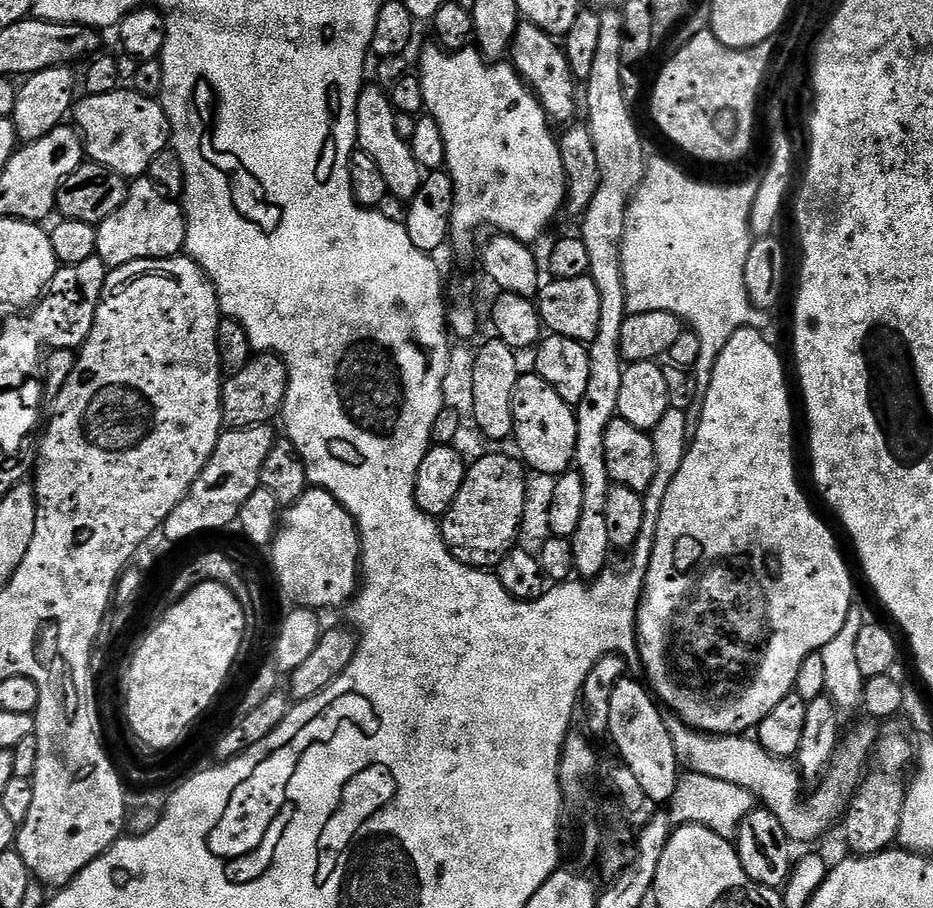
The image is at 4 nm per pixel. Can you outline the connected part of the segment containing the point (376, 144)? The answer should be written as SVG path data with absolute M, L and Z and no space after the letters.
M365 86L360 89L356 111L356 143L359 151L370 154L374 166L378 166L387 195L397 196L398 199L404 200L403 202L410 202L420 189L422 170L412 157L411 143L398 138L398 130L394 126L397 111L392 107L391 95L383 87L375 87Z

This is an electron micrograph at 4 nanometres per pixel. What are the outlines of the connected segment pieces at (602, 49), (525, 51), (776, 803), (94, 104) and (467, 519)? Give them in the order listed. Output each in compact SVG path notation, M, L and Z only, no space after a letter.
M620 10L600 12L602 31L598 37L598 51L594 57L594 67L590 78L582 88L582 104L588 107L586 123L594 140L594 154L598 160L600 182L596 192L582 214L584 220L578 234L586 242L586 254L590 258L590 270L594 286L598 289L598 299L602 302L598 321L598 334L587 345L590 354L590 382L582 402L575 405L576 413L576 459L575 471L579 472L584 487L582 519L578 530L572 535L574 566L585 581L597 579L606 569L608 552L613 551L606 531L606 494L612 489L612 479L606 470L606 430L610 422L618 416L618 394L622 391L622 374L626 362L620 356L620 335L622 322L630 314L626 306L626 286L622 278L622 242L626 230L628 205L636 189L644 183L646 159L636 120L628 109L628 96L624 93L624 72L622 62L622 38L624 37L624 14Z
M522 22L516 27L512 39L510 63L532 93L540 99L540 105L553 125L567 125L575 117L572 115L576 112L576 104L578 108L578 82L572 77L563 47L552 35L543 32L538 26Z
M665 715L666 730L670 730L670 738L674 742L676 761L684 772L704 774L709 778L716 778L721 782L728 782L741 787L755 796L763 807L772 812L782 822L789 841L816 840L832 823L843 817L848 801L852 799L854 786L859 785L866 772L866 765L873 755L878 732L871 728L871 723L856 728L845 735L842 747L831 765L830 771L820 781L815 789L816 797L812 805L807 808L800 797L802 777L800 769L791 759L782 756L772 756L766 751L759 740L748 734L738 736L710 736L703 732L696 732L686 726L678 717Z
M117 90L110 94L98 94L97 96L85 95L77 99L74 105L75 127L84 139L84 151L87 159L94 164L101 164L103 168L109 168L125 178L140 178L148 171L148 167L158 158L158 154L165 151L170 144L170 129L168 119L162 110L159 99L143 96L134 90Z
M492 452L489 456L478 457L473 464L471 461L464 474L462 490L458 490L458 498L454 498L450 510L439 521L450 555L471 568L495 569L502 558L517 547L516 535L520 532L524 507L528 504L528 480L524 477L525 465L512 456Z

